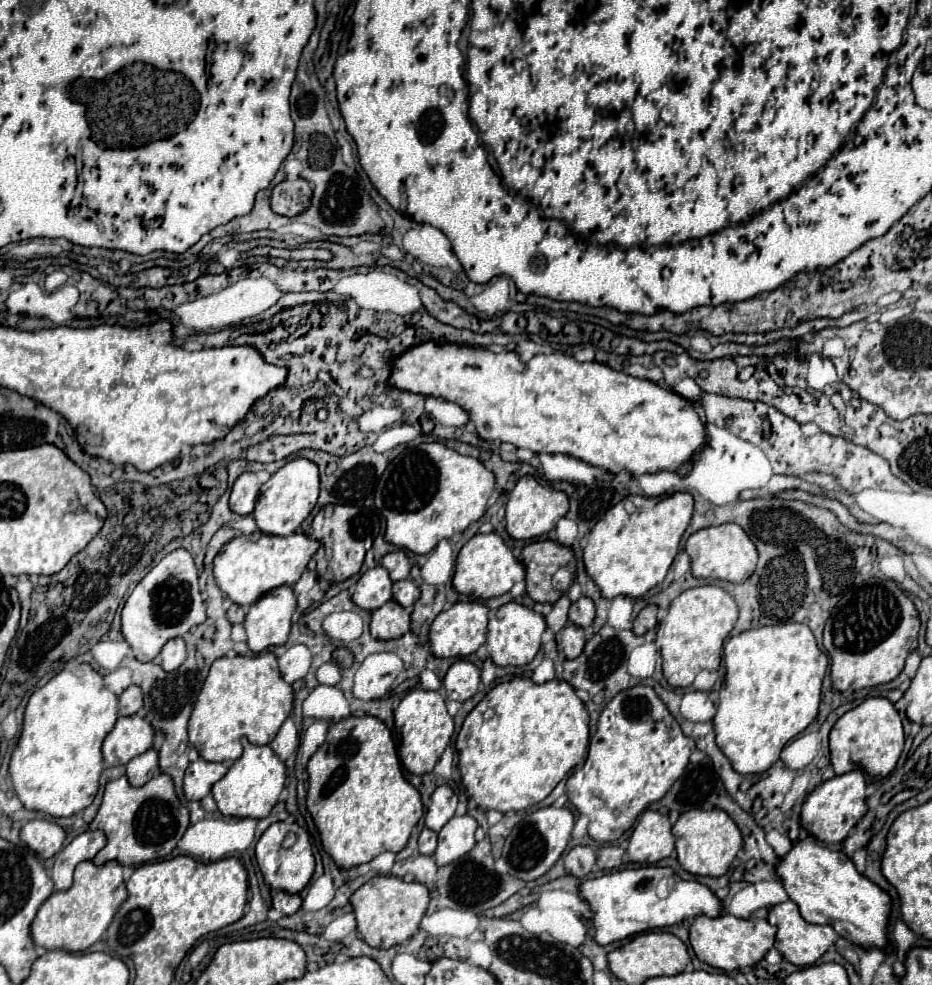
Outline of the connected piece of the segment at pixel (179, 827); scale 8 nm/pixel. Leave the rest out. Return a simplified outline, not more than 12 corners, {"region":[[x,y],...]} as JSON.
{"region":[[174,781],[106,785],[90,829],[92,861],[138,867],[162,859],[190,825]]}

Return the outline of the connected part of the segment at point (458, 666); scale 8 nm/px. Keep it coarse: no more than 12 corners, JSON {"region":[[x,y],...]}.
{"region":[[456,661],[446,677],[450,701],[470,699],[480,671],[470,661]]}

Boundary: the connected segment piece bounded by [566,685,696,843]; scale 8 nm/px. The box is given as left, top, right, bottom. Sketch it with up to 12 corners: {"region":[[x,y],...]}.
{"region":[[636,685],[600,713],[568,801],[620,839],[696,743]]}

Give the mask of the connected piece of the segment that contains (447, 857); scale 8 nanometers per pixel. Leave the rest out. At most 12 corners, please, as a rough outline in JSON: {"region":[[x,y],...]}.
{"region":[[452,817],[438,833],[436,863],[460,859],[476,845],[478,823]]}

